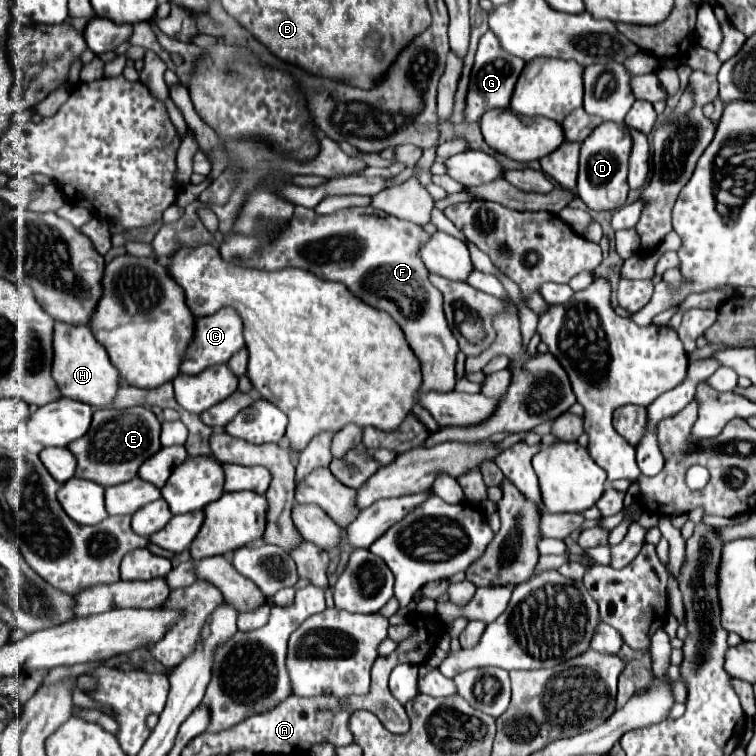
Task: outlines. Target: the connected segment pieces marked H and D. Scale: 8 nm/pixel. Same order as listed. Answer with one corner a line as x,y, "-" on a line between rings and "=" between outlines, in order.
55,322
53,326
53,380
61,396
81,400
91,406
109,404
119,390
119,372
111,364
105,348
95,340
87,326
71,326
=
601,122
589,140
581,144
581,160
579,160
579,178
577,178
577,194
591,210
615,210
621,208
627,200
627,168
629,168
629,152
633,148
633,140
629,140
629,130
621,124

